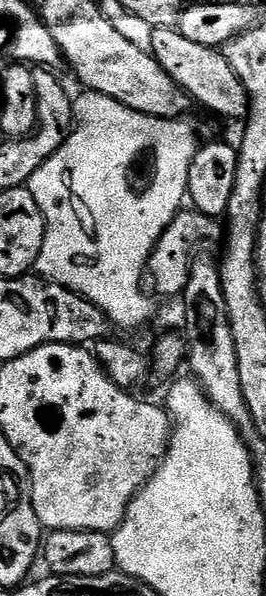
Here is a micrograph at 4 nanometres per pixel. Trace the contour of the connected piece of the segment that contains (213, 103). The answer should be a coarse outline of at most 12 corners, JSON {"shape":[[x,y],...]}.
{"shape":[[156,26],[150,53],[197,105],[245,119],[250,98],[221,49]]}

